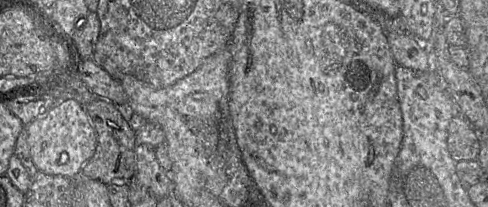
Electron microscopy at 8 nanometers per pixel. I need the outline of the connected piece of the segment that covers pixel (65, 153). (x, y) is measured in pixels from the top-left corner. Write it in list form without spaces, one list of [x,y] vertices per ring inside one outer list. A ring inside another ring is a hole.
[[[72,98],[61,99],[25,127],[31,158],[38,171],[69,178],[81,177],[82,167],[94,155],[97,146],[96,132],[83,104]]]

